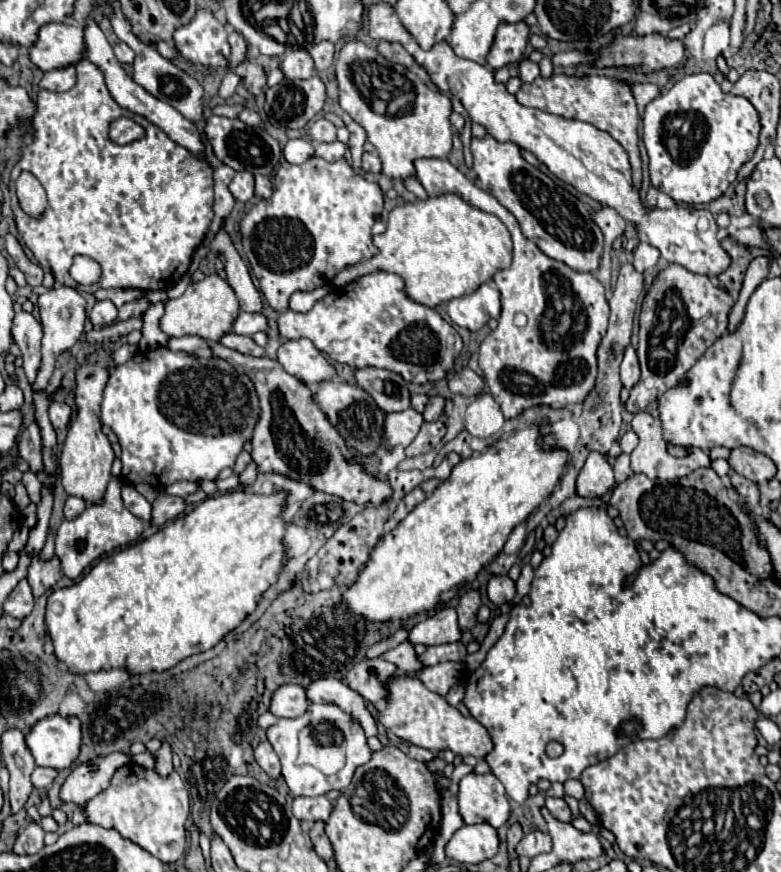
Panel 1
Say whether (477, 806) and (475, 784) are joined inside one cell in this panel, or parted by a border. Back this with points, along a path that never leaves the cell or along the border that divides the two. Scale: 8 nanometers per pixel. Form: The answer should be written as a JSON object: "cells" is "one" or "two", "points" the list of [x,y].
{"cells":"one","points":[[479,795]]}

